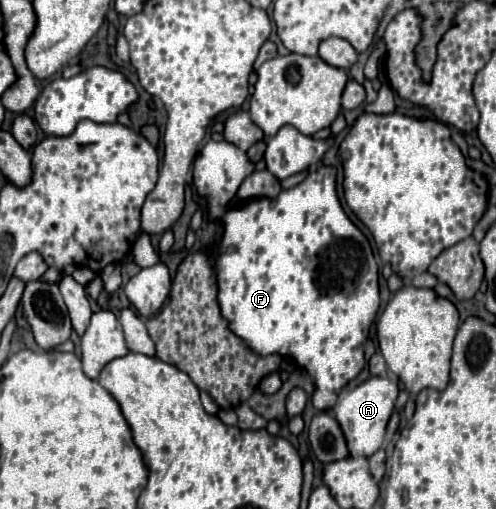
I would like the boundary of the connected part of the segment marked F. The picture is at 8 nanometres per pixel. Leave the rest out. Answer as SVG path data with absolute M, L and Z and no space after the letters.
M207 142L203 146L203 150L199 152L199 156L195 158L195 164L193 164L193 184L197 188L197 192L201 196L205 196L209 200L209 216L211 218L217 218L217 220L223 220L225 224L225 230L223 230L223 238L219 242L219 252L217 252L217 262L215 262L215 274L217 274L217 282L219 282L219 306L221 306L221 314L229 320L229 328L241 336L245 340L247 346L251 346L257 354L281 354L281 360L287 372L291 373L304 369L309 376L313 378L315 382L315 390L313 390L313 396L311 396L311 402L317 410L327 410L327 408L333 408L339 400L339 392L343 390L343 386L357 378L357 374L365 368L365 340L367 340L367 334L369 334L369 328L377 316L377 310L379 310L379 304L381 304L381 298L379 298L379 270L377 270L377 264L375 264L375 258L373 258L373 252L371 252L371 246L367 242L367 238L361 234L361 230L347 218L347 214L343 212L341 208L341 202L337 198L337 188L335 188L335 176L337 176L337 170L331 168L331 166L319 166L315 172L311 172L301 184L297 184L295 188L291 190L283 190L277 198L255 198L255 200L249 200L247 204L243 204L241 208L229 208L231 204L231 198L235 196L237 188L241 186L241 182L247 178L247 174L253 172L253 164L249 162L247 154L243 150L239 150L237 146L229 144L229 142Z

